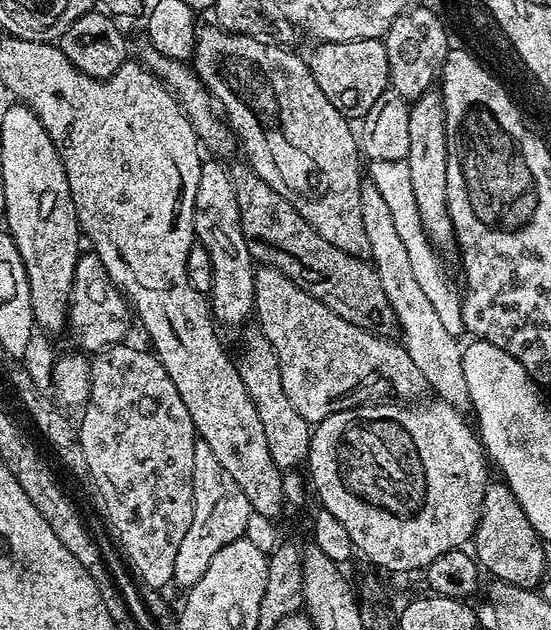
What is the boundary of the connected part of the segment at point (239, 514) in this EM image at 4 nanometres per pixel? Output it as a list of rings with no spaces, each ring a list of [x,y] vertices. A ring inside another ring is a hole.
[[[201,441],[196,442],[196,457],[192,461],[192,489],[194,490],[194,508],[192,509],[192,525],[188,525],[188,533],[184,533],[184,541],[180,541],[180,549],[176,552],[176,565],[172,568],[173,586],[188,589],[204,577],[208,565],[224,545],[243,538],[247,534],[246,526],[252,520],[252,512],[248,497],[244,497],[244,489],[236,485],[236,481],[216,461],[212,449]]]

